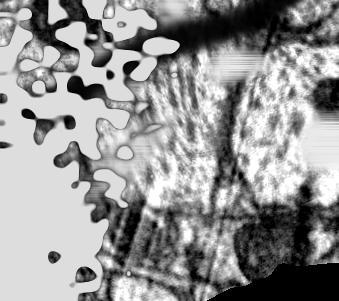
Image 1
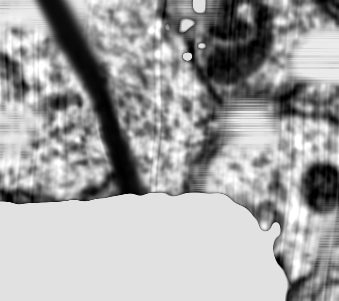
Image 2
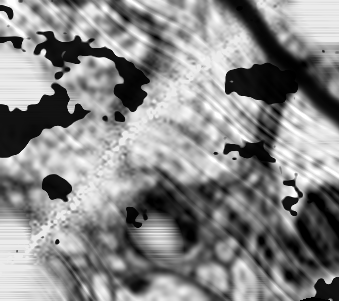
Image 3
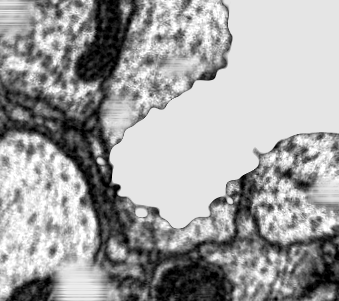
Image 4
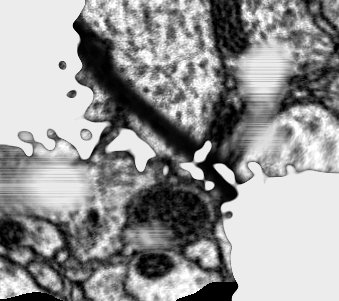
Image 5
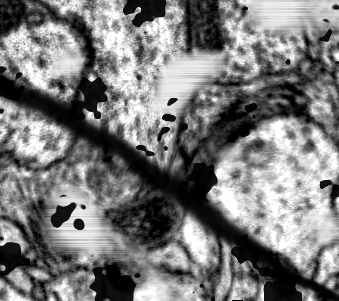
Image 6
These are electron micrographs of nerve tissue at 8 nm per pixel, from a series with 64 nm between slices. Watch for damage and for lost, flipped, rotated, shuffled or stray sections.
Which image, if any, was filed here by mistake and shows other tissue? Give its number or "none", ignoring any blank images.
none

